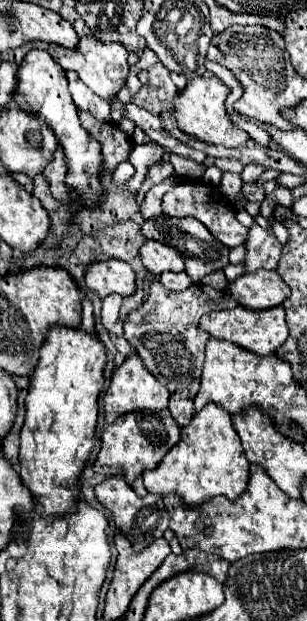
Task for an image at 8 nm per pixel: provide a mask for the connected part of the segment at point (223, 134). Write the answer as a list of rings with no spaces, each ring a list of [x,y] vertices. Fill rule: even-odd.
[[[197,77],[195,81],[191,81],[185,89],[181,89],[175,97],[175,119],[177,119],[177,127],[191,135],[197,137],[205,143],[213,143],[213,145],[225,145],[225,147],[239,147],[245,145],[249,135],[245,131],[241,131],[227,115],[225,111],[225,99],[229,95],[229,87],[219,81],[219,79],[205,79],[205,77]]]

